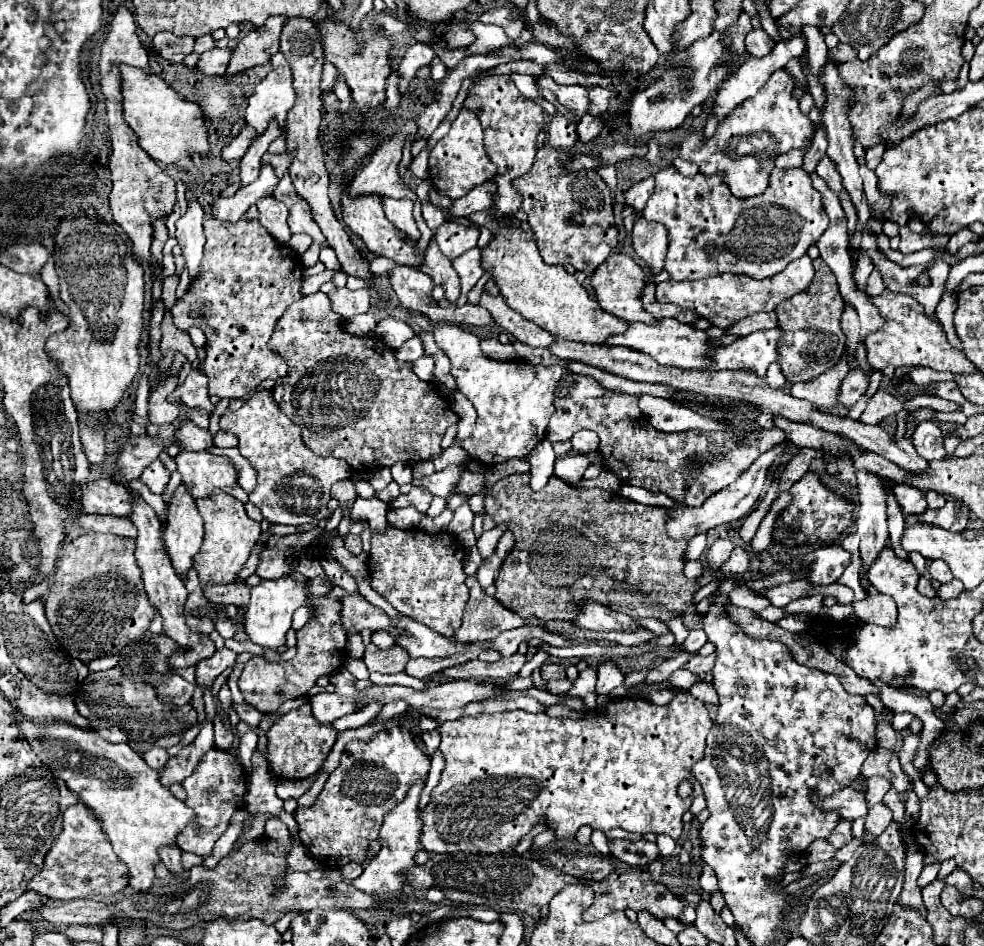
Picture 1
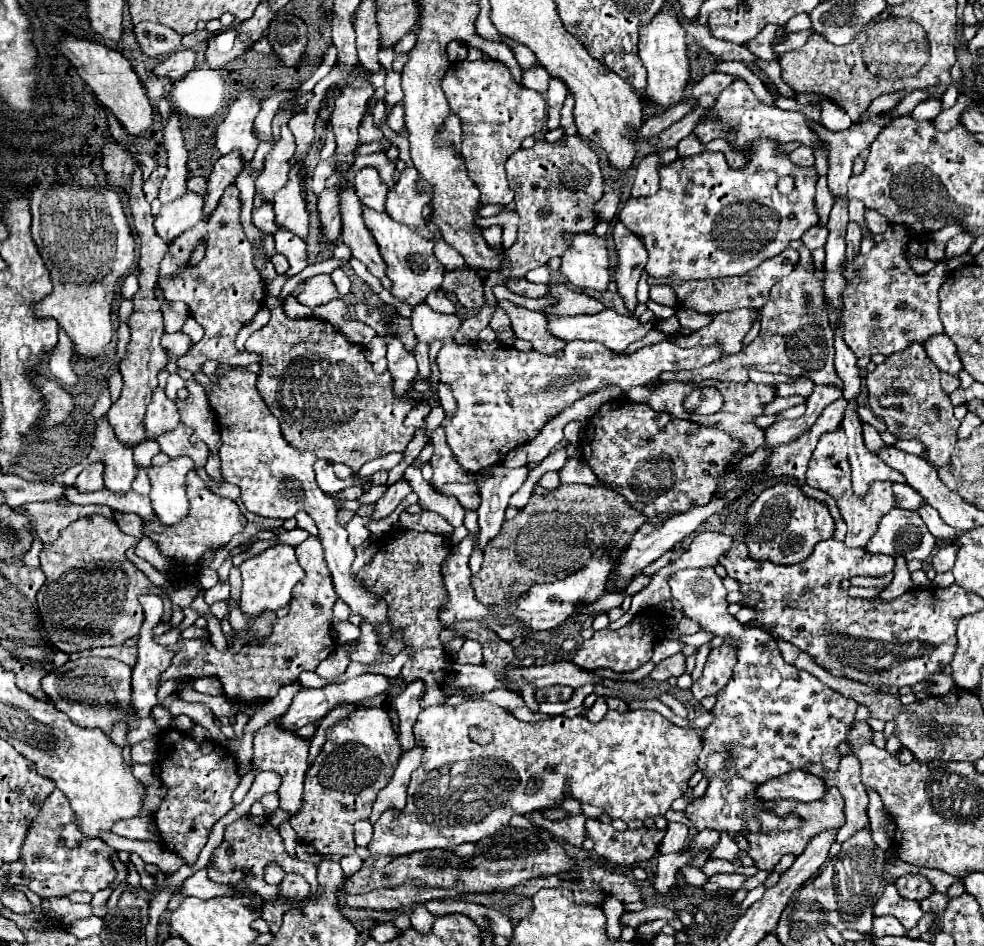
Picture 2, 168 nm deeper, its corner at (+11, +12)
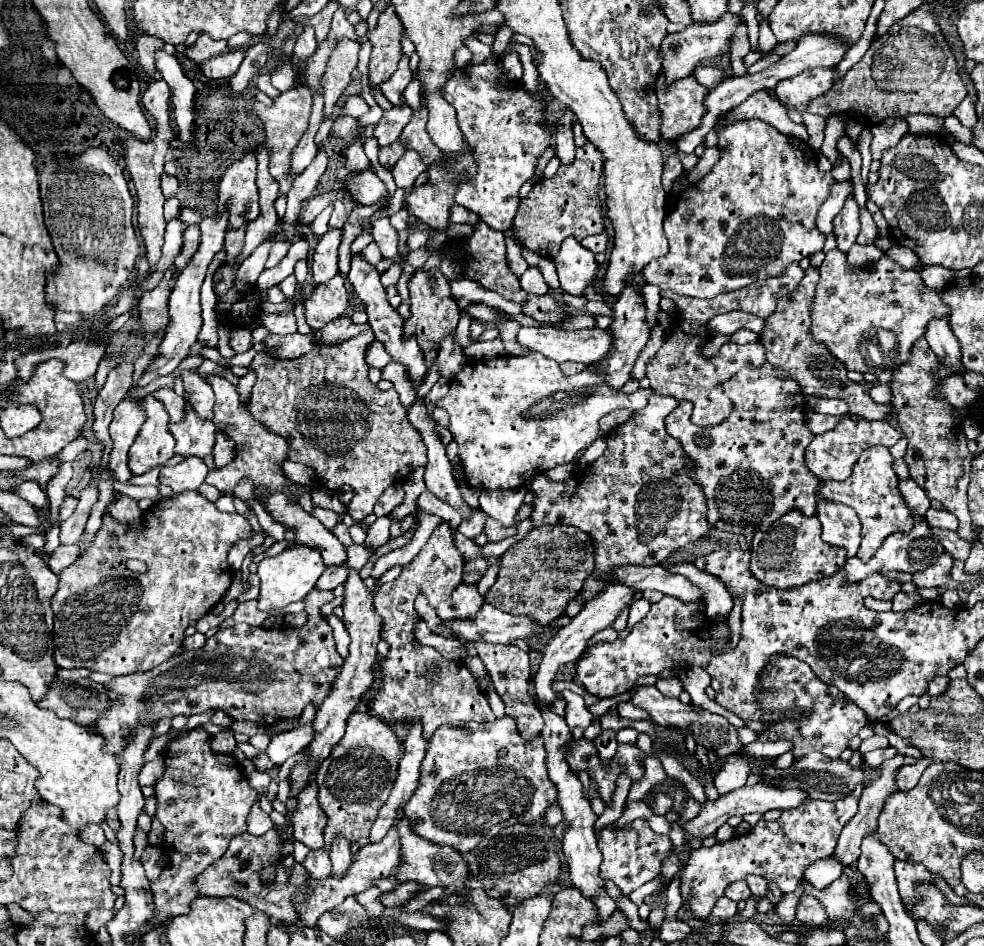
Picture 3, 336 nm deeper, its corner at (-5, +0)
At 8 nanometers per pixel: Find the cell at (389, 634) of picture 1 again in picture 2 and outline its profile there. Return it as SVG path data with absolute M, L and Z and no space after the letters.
M332 622L332 636L334 636L336 644L350 642L350 640L358 638L358 626L354 626L350 622Z

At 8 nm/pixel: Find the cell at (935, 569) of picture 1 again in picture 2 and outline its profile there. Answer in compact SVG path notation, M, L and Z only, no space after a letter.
M952 544L940 548L940 550L934 554L934 558L932 558L934 570L936 570L936 572L948 572L948 570L952 570L954 560L956 560L956 552L958 552L958 546L952 546Z

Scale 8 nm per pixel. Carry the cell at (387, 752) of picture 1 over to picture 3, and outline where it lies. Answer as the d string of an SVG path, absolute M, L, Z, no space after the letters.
M352 712L348 718L346 734L332 748L332 754L320 764L316 772L316 784L320 788L318 800L320 808L328 816L328 824L324 828L324 846L312 850L304 860L312 878L324 880L330 876L330 850L332 840L342 836L350 844L366 838L370 828L378 816L378 810L386 804L390 790L398 776L398 762L402 758L402 744L394 730L376 716L368 712Z

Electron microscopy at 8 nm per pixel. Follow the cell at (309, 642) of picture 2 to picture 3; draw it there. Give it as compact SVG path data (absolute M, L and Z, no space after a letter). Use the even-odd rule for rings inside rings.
M312 588L312 592L308 592L304 598L308 622L300 628L280 626L268 630L248 624L234 624L218 630L200 650L186 650L182 656L170 658L150 672L128 674L108 682L106 688L110 690L114 706L100 714L100 720L96 722L96 730L108 740L108 752L120 752L124 732L136 724L136 716L140 716L140 712L152 712L152 716L160 720L164 716L192 716L214 708L226 710L226 714L234 720L252 720L262 726L270 726L278 718L300 716L310 702L320 706L330 694L332 684L344 664L344 658L336 652L332 628L320 612L320 608L332 600L332 590ZM236 672L274 672L278 678L270 674L268 684L254 686L260 688L260 692L246 692L236 688L236 682L240 684L244 680L244 674L236 676Z

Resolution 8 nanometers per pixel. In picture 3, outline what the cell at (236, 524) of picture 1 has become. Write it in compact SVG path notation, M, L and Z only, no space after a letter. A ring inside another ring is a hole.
M198 490L182 492L176 500L162 498L154 502L144 514L142 530L126 528L106 514L90 548L58 574L60 586L52 598L56 664L60 664L60 668L90 668L112 676L132 674L162 664L182 646L184 630L190 625L190 620L202 618L220 602L232 584L226 554L238 540L252 538L252 534L254 530L242 514L218 512L214 502L206 500ZM130 558L144 560L148 570L142 574L130 572L124 566Z

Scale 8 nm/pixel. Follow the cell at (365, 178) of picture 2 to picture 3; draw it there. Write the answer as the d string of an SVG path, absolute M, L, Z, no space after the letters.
M372 170L360 172L360 178L344 176L344 182L346 182L346 188L348 188L348 184L356 184L356 200L360 200L360 204L364 204L364 206L378 204L382 200L382 196L386 194L384 182Z

